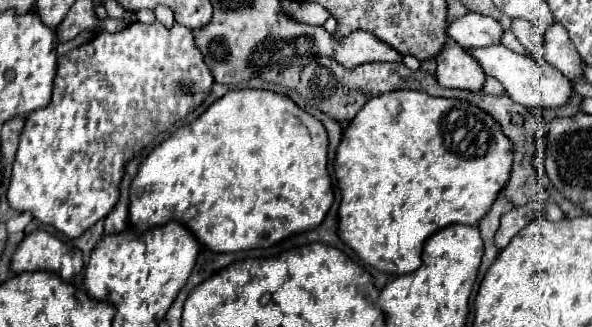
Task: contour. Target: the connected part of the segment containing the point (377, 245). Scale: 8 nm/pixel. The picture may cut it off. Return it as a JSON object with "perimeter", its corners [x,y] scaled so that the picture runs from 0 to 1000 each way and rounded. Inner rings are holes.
{"perimeter":[[[662,275],[655,287],[642,287],[639,300],[628,300],[615,318],[615,330],[601,349],[601,361],[591,373],[591,385],[584,391],[578,434],[568,459],[568,489],[564,489],[564,526],[571,544],[571,569],[578,581],[578,618],[574,618],[574,642],[571,642],[571,716],[574,728],[608,783],[611,801],[676,844],[676,838],[689,838],[699,832],[709,807],[713,807],[713,752],[720,740],[720,728],[726,728],[733,709],[740,709],[750,691],[760,685],[791,685],[791,691],[807,691],[807,679],[828,648],[834,612],[841,606],[845,581],[855,569],[858,544],[861,544],[861,514],[868,495],[868,459],[865,459],[865,434],[858,428],[858,416],[848,404],[845,379],[814,330],[791,318],[787,306],[767,306],[767,300],[736,300],[726,294],[720,281],[709,275]]]}

